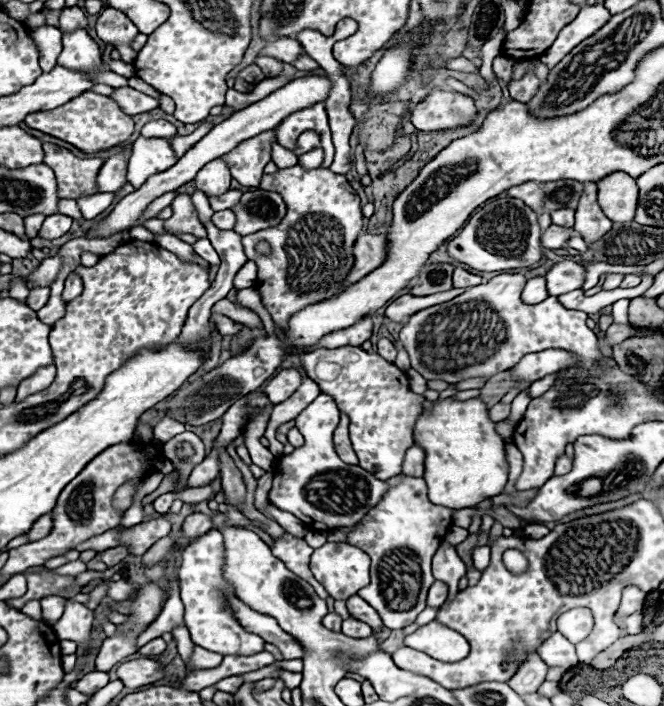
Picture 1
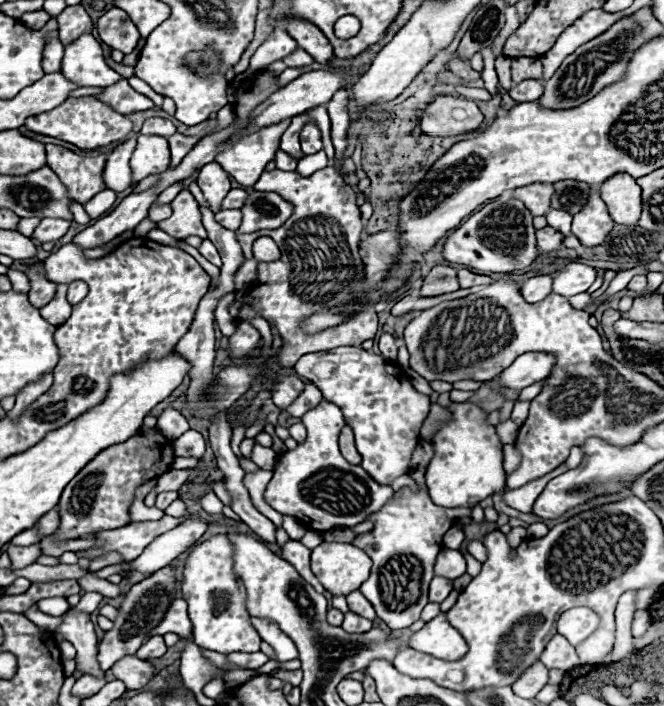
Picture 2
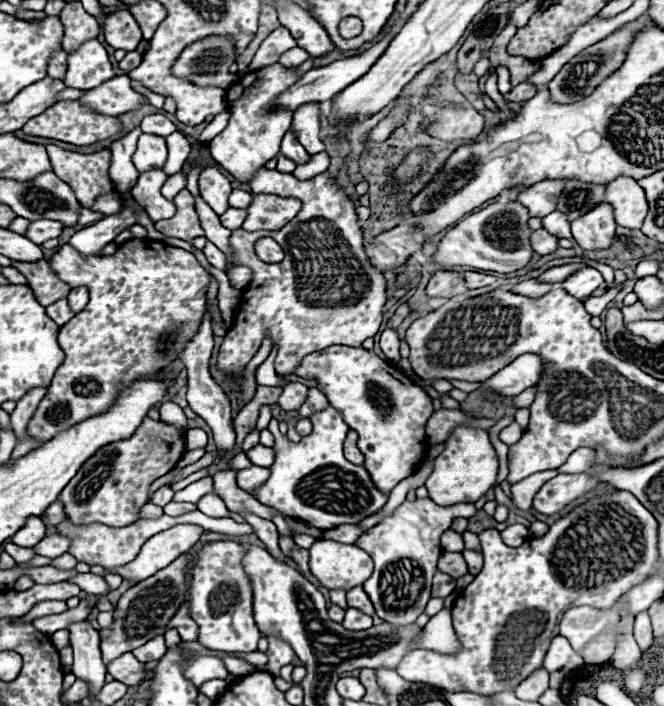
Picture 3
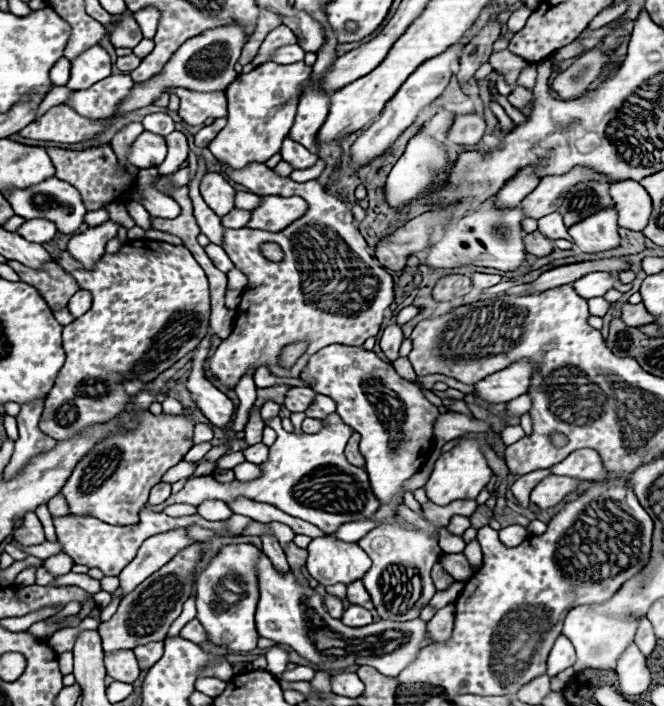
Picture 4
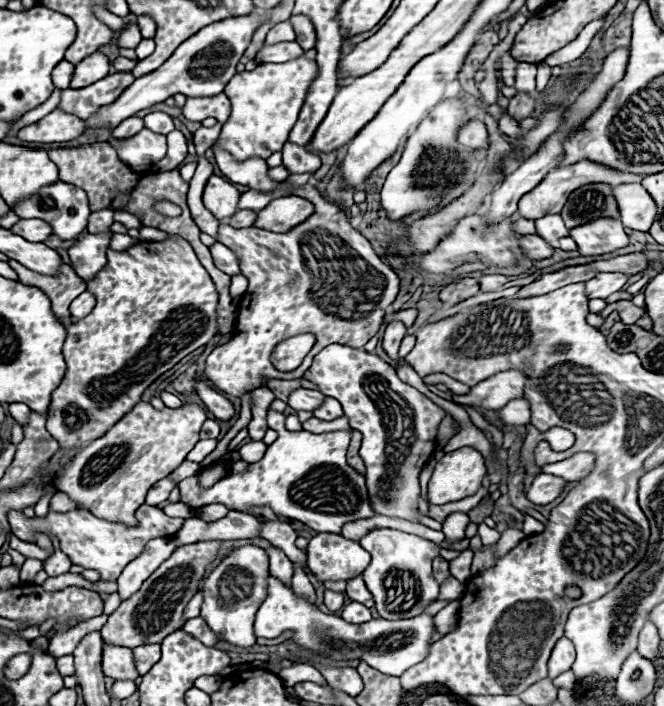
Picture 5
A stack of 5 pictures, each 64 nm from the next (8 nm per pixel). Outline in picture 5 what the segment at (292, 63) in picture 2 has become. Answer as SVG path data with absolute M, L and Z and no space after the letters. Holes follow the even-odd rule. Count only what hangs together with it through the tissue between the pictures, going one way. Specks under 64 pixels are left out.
M280 42L274 46L264 46L258 54L256 54L256 62L288 62L290 58L300 58L304 54L304 50L296 44L296 42Z

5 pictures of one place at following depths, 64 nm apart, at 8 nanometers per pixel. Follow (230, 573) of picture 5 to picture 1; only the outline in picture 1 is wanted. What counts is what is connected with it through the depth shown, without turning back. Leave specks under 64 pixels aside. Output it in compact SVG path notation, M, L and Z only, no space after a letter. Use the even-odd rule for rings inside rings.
M210 530L202 534L202 538L194 538L188 542L188 546L182 550L182 562L178 568L178 580L180 580L180 598L184 602L184 622L190 630L190 636L194 636L194 644L218 652L222 656L252 656L264 650L264 640L256 634L246 632L238 620L232 616L232 610L224 604L222 590L234 588L222 578L222 564L224 564L224 548L222 548L222 536L218 530Z

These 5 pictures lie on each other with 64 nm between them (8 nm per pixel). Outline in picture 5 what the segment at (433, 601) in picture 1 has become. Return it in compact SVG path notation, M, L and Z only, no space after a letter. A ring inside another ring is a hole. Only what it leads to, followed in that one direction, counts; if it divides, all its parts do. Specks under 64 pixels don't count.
M442 556L434 558L434 578L442 584L444 580L448 580L450 572L448 572L448 560L444 560Z

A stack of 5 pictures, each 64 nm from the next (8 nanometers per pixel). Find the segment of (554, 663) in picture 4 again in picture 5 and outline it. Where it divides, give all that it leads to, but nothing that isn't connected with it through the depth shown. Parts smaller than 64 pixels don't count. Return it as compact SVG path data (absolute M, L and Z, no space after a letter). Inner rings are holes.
M560 638L552 650L552 656L548 660L548 676L556 678L558 674L566 672L574 664L574 644L568 638Z

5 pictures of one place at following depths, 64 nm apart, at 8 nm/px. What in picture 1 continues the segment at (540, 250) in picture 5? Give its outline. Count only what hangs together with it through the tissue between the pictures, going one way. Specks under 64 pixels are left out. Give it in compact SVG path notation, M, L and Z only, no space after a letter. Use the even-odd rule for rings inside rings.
M550 226L548 230L542 232L542 246L544 248L550 248L550 250L558 250L558 248L564 248L566 242L574 236L574 228L566 230L564 226Z

